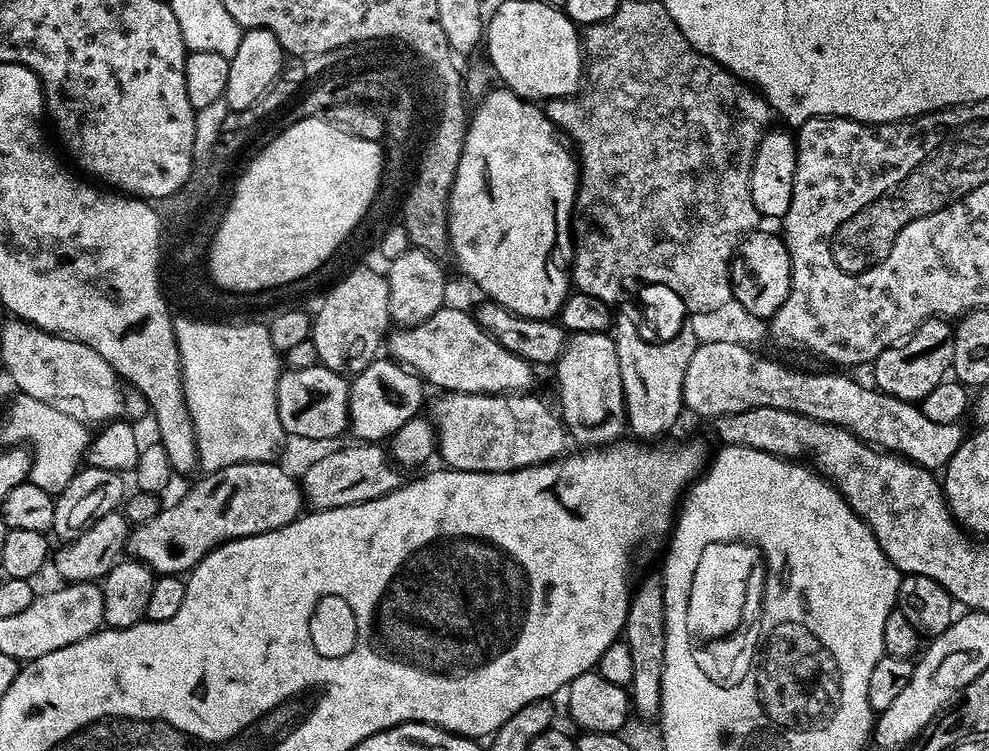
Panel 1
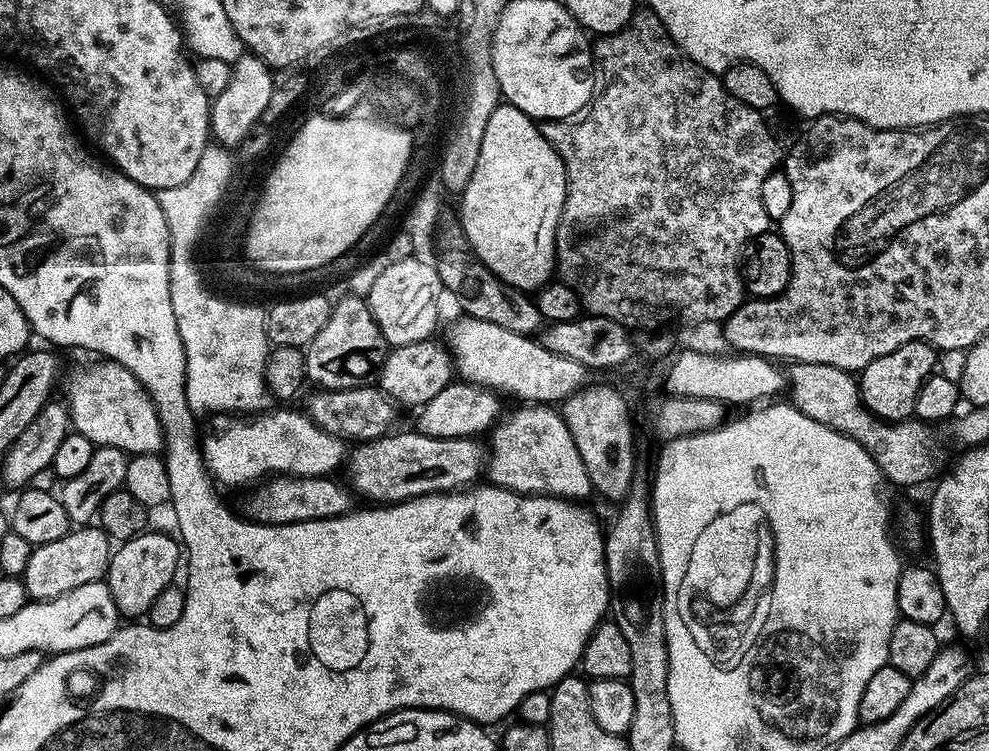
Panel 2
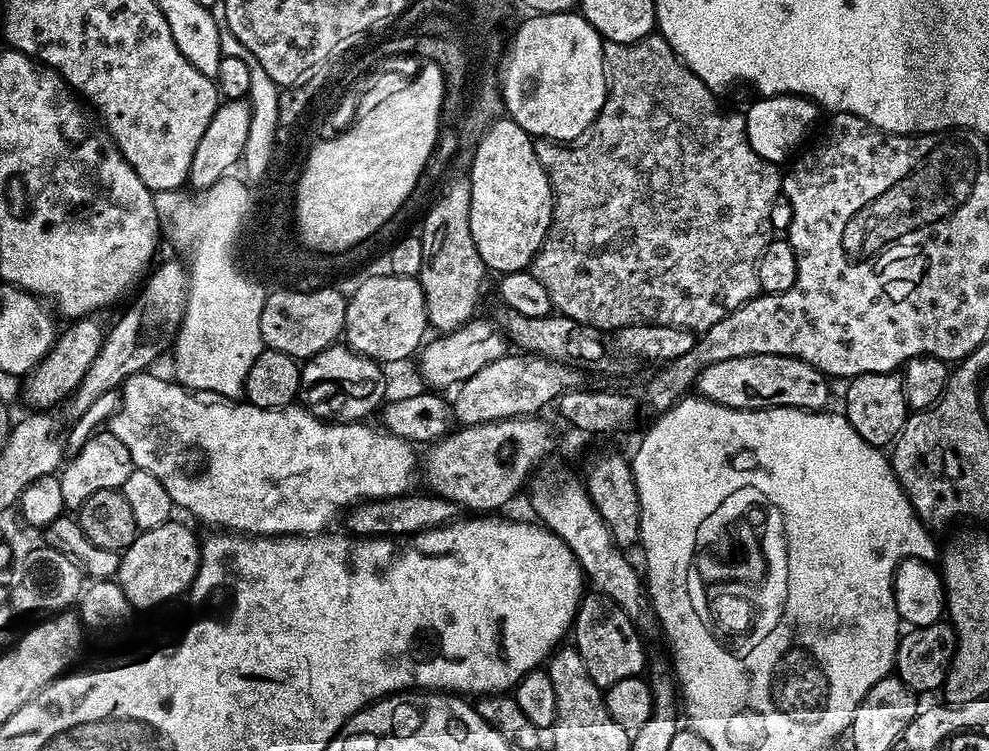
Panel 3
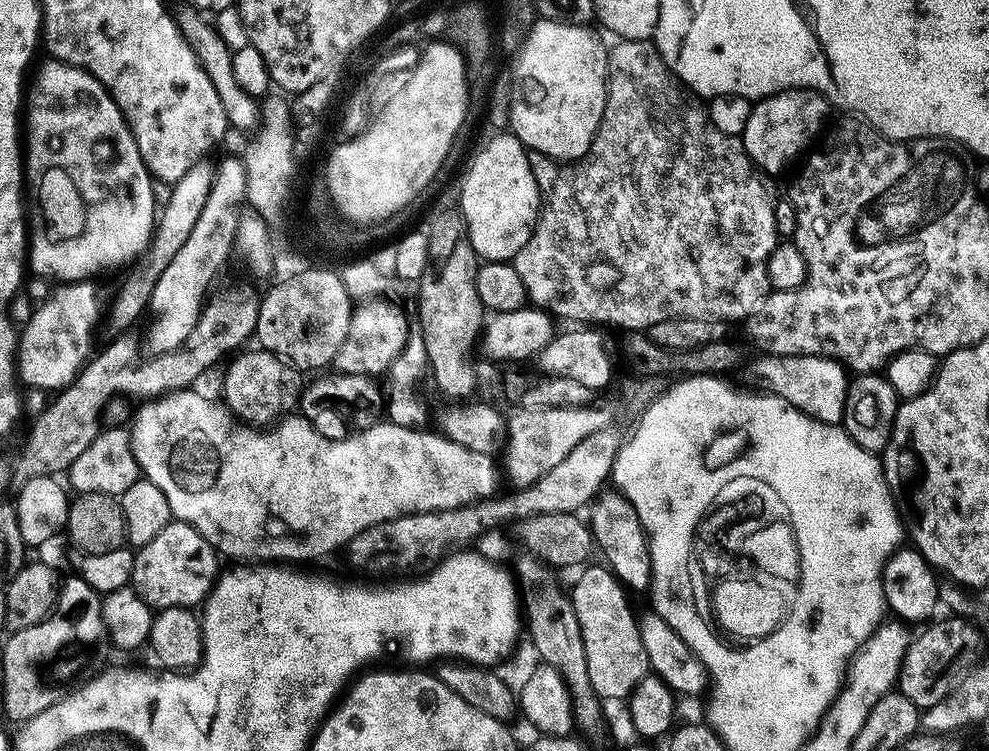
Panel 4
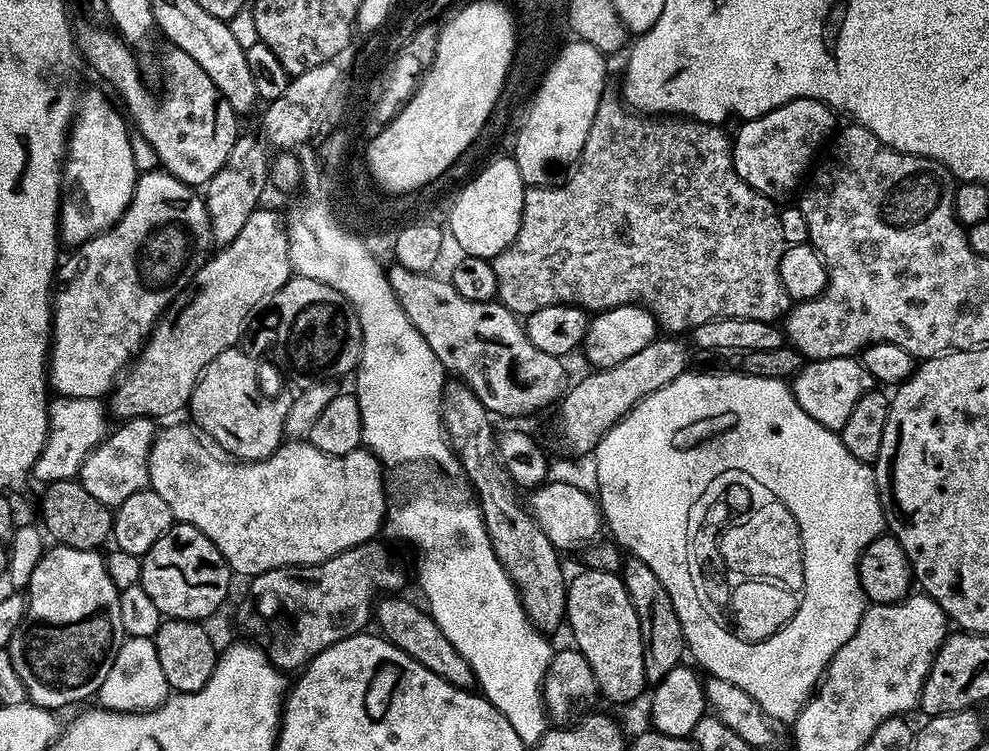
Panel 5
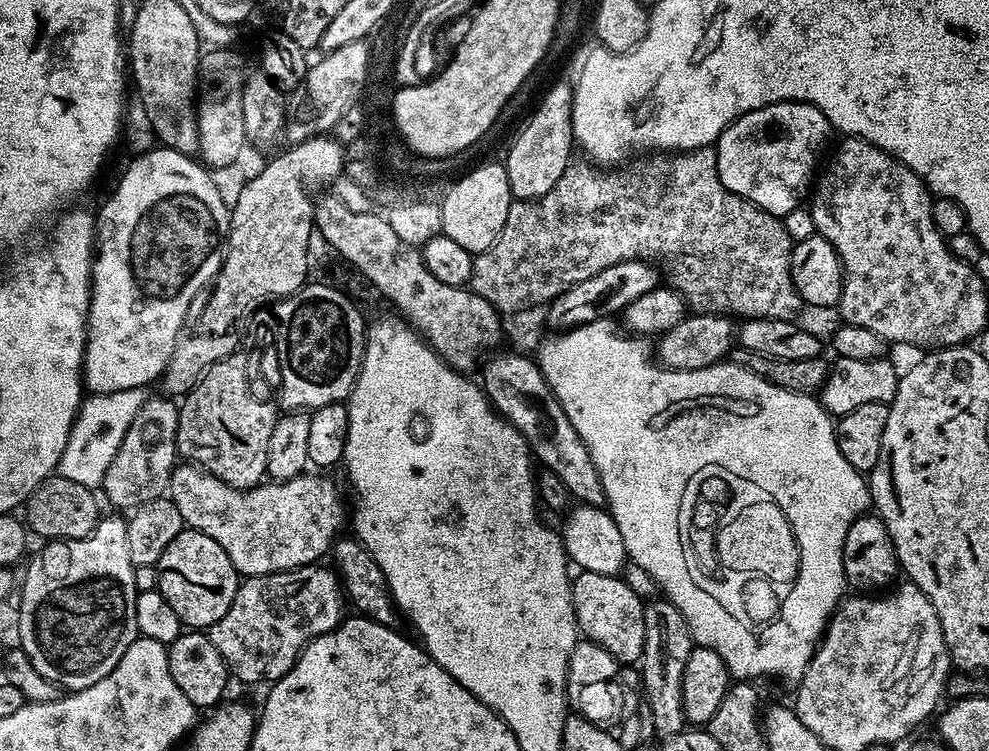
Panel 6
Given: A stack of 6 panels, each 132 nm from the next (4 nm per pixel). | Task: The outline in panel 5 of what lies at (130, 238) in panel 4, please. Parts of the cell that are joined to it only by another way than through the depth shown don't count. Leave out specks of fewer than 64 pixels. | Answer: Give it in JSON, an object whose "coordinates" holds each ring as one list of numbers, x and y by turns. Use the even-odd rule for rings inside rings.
{"coordinates":[[96,88,89,92,87,89,86,98,81,99,76,109,62,165,62,236,73,246,111,228,132,201,138,171,131,149,133,137,128,134,125,117,121,116]]}

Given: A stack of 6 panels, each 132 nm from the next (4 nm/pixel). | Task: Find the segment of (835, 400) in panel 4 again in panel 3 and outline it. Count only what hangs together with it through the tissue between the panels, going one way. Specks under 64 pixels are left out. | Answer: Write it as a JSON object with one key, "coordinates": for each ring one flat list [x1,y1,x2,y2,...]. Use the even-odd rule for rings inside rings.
{"coordinates":[[754,354,706,365,697,376,694,388,705,400,727,408,801,408,819,412,829,407,828,384,829,377,810,366,810,362,793,356]]}

